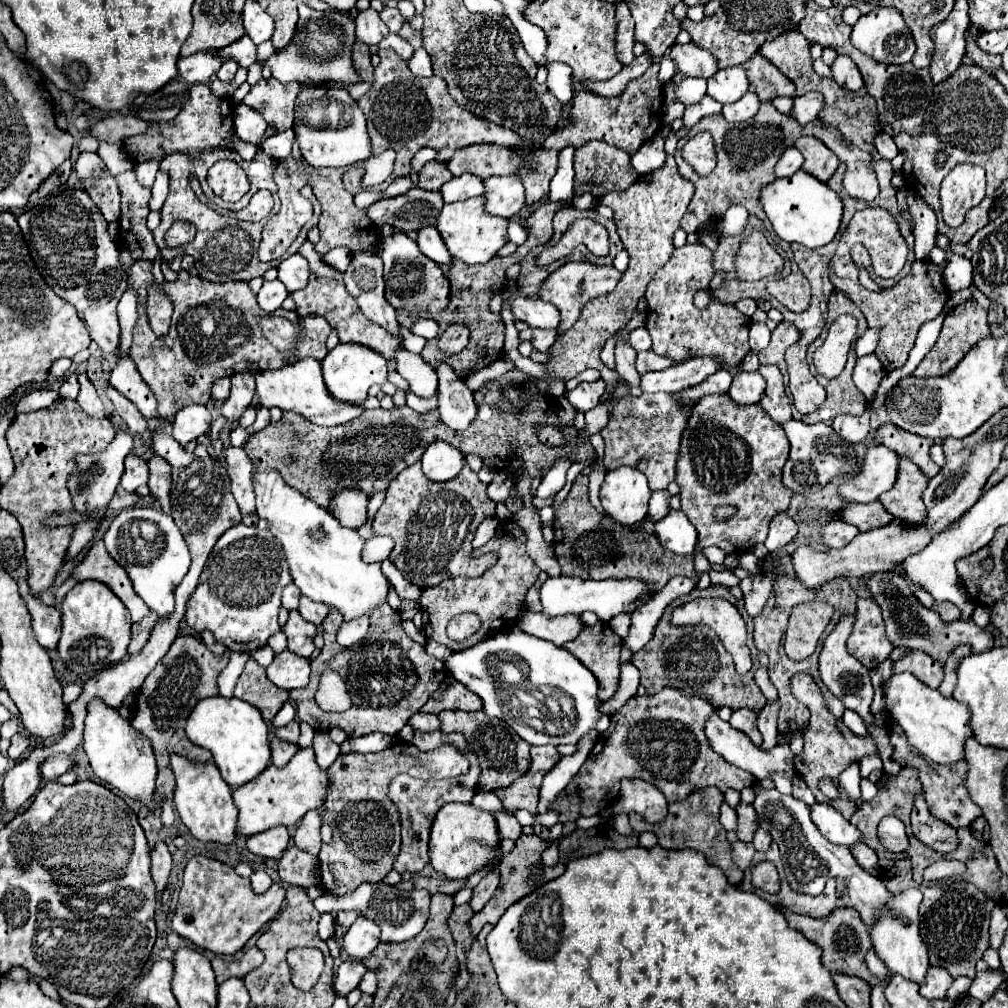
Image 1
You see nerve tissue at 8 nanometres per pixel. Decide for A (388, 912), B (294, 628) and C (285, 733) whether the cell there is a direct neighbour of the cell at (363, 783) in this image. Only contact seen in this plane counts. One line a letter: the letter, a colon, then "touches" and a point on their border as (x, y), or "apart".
A: touches (353, 890)
B: apart
C: apart

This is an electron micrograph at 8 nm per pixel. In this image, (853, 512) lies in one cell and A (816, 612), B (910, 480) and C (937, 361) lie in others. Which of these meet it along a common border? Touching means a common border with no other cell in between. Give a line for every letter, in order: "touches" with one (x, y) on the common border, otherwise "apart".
A: apart
B: touches (885, 509)
C: apart

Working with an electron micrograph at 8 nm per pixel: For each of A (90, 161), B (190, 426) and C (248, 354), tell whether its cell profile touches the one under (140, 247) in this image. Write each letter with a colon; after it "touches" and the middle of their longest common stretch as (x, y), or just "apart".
A: touches (120, 197)
B: apart
C: touches (144, 259)

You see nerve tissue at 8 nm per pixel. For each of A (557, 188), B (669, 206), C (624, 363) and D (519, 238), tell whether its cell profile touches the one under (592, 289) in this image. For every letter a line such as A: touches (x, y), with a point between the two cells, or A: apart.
A: apart
B: touches (588, 301)
C: apart
D: apart

